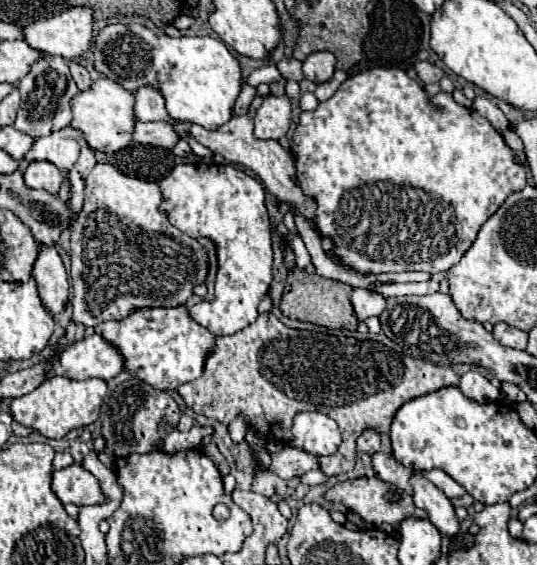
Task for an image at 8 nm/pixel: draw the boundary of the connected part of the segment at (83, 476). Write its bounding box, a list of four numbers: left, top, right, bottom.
[52,463,104,507]

